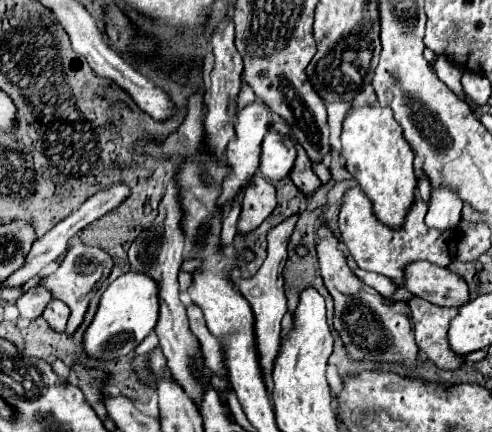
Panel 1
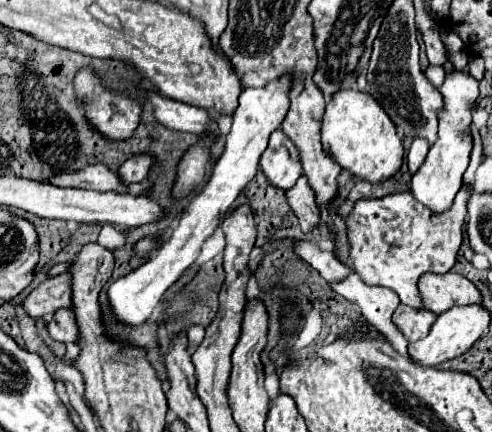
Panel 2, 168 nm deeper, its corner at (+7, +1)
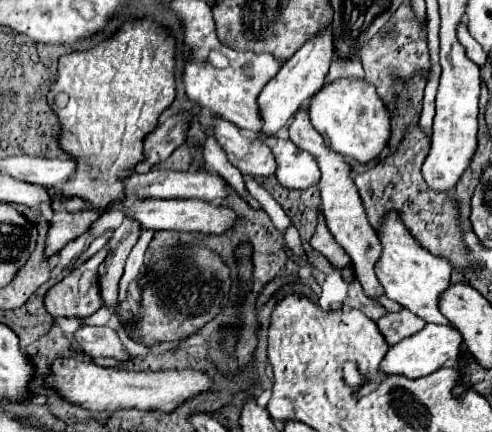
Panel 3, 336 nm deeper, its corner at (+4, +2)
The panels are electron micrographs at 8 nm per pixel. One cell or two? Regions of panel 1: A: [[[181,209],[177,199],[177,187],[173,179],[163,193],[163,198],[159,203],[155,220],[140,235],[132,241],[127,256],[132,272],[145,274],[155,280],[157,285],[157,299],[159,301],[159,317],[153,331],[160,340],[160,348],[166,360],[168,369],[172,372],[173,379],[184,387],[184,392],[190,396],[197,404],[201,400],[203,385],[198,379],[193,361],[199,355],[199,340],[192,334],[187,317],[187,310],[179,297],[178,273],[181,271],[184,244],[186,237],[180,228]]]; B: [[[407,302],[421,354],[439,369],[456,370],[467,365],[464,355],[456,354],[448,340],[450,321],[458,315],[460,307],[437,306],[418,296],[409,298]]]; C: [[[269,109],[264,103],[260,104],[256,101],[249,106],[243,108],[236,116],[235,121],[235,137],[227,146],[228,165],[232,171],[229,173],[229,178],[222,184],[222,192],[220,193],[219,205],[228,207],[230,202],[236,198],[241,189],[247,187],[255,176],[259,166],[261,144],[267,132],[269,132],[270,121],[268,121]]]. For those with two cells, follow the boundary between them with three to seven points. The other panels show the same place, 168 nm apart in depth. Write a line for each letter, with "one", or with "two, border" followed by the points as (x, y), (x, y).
A: one
B: one
C: one

